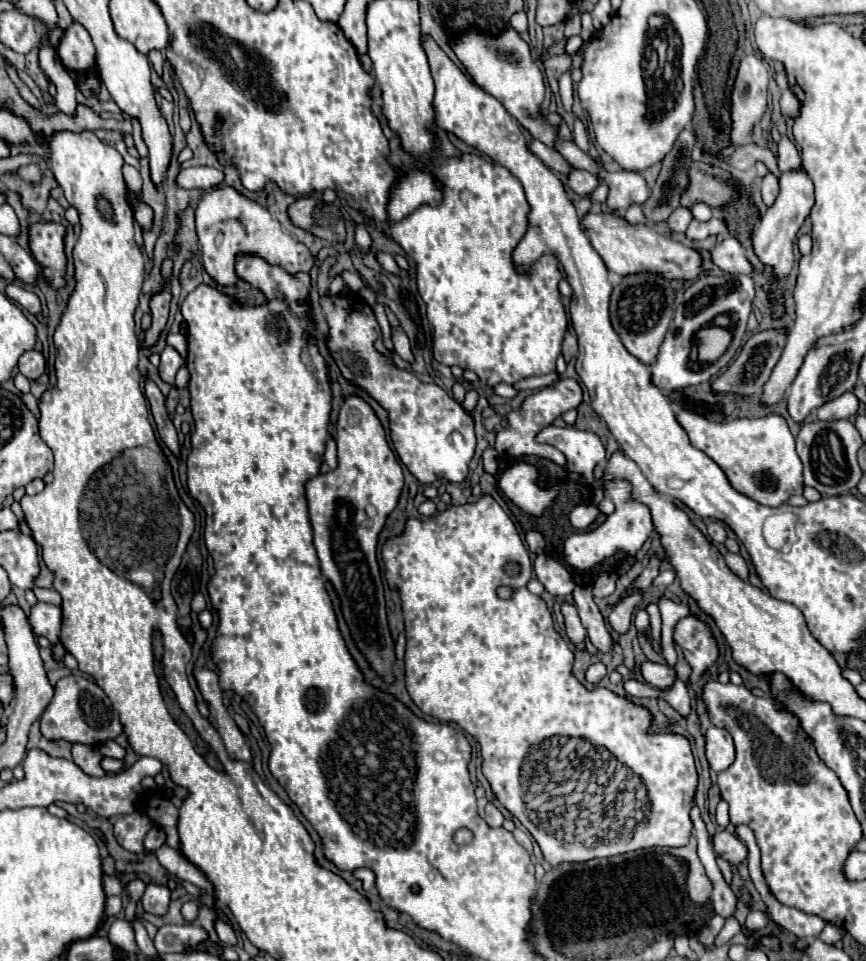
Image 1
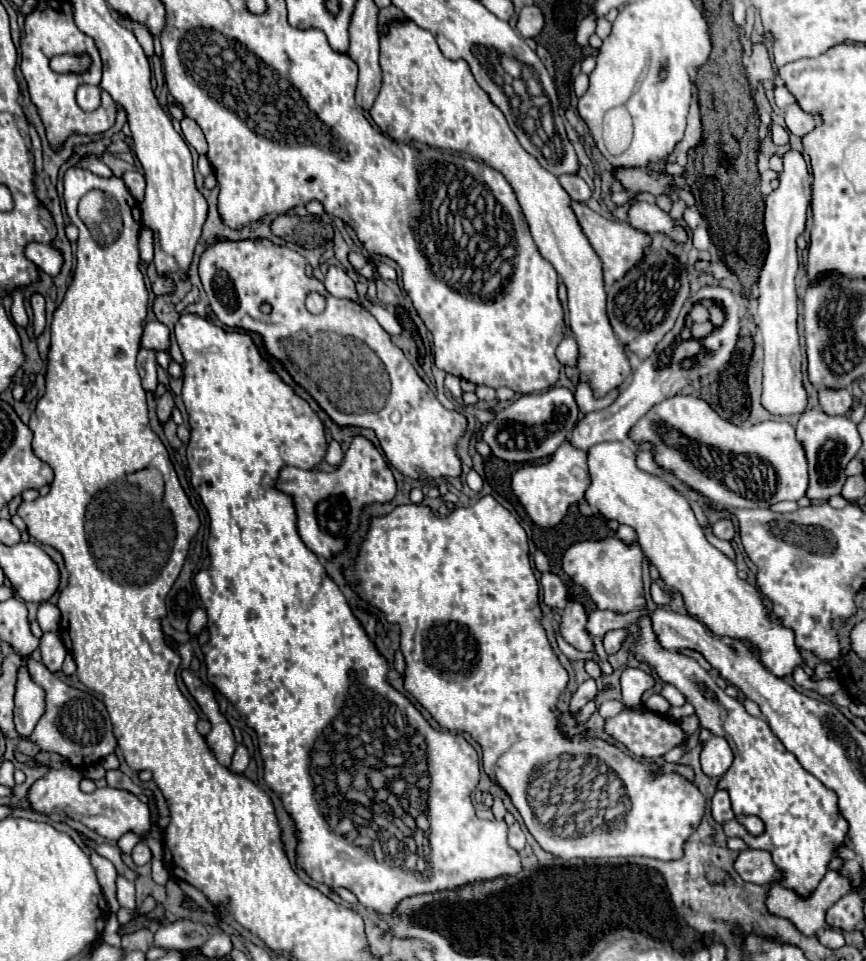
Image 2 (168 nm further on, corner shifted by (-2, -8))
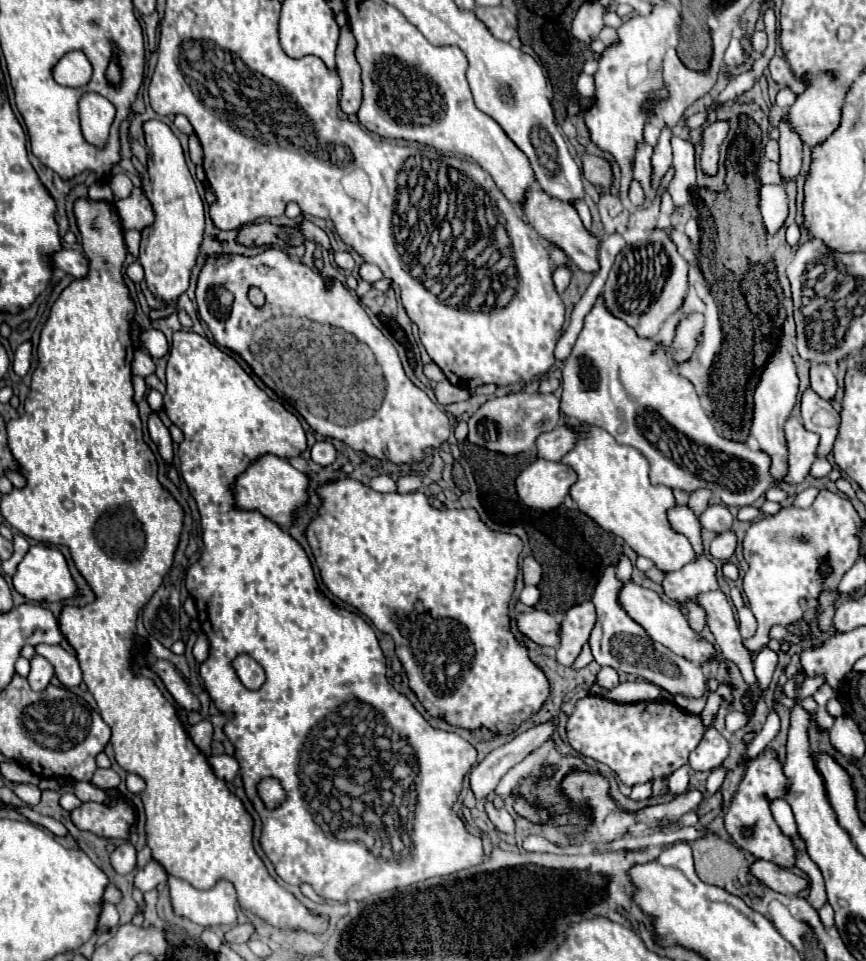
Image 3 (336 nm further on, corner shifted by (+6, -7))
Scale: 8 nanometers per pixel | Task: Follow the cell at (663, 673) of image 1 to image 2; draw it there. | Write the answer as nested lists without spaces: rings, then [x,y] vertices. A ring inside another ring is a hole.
[[[626,668],[622,672],[620,684],[622,684],[622,702],[628,706],[636,706],[636,704],[640,704],[642,692],[654,688],[656,680],[654,680],[654,676],[650,676],[648,672],[644,672],[640,668]]]

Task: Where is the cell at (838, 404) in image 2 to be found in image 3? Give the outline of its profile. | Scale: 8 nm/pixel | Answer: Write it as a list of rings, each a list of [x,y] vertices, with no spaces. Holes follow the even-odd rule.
[[[812,363],[810,367],[810,387],[826,401],[832,401],[836,395],[836,377],[834,371],[824,363]]]

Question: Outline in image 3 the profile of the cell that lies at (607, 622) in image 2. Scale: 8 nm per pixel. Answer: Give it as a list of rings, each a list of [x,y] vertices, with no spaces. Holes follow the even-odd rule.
[[[590,601],[582,605],[574,605],[564,613],[560,623],[560,645],[556,649],[556,661],[560,665],[572,665],[578,657],[580,649],[586,645],[590,631],[594,627],[596,613]]]

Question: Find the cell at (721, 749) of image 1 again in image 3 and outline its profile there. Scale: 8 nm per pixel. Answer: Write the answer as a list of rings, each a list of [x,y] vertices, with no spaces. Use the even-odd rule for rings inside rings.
[[[710,727],[702,741],[698,743],[698,747],[690,753],[690,767],[694,771],[712,771],[724,763],[728,751],[730,751],[728,741],[722,737],[722,733]]]

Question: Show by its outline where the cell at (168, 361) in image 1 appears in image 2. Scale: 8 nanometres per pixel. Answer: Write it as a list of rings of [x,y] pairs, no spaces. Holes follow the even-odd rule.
[[[166,390],[166,392],[158,398],[158,408],[156,408],[156,412],[158,412],[158,420],[160,420],[162,424],[168,420],[172,408],[174,408],[174,396],[172,396],[170,390]]]

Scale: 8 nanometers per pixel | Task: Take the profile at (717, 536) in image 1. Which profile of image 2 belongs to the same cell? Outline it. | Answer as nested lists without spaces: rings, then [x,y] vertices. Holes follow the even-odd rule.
[[[718,520],[712,526],[712,532],[720,540],[732,540],[732,536],[734,536],[734,524],[732,524],[732,520]]]

